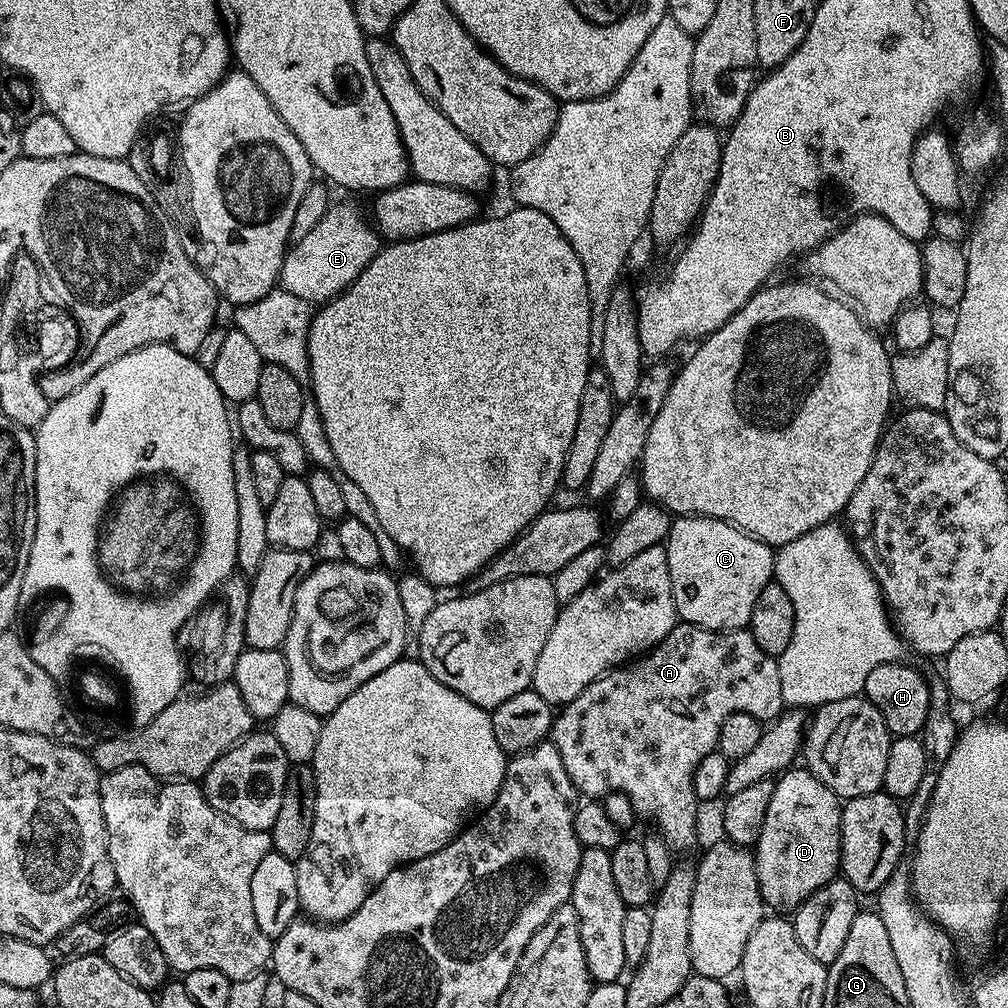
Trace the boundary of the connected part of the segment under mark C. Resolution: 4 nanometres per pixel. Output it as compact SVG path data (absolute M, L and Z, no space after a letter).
M676 516L666 547L676 615L683 623L715 632L734 632L751 625L758 594L774 580L774 552L769 545L727 520Z

